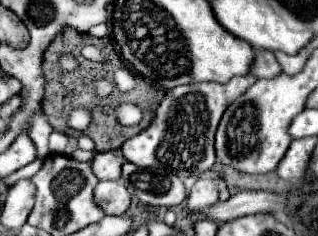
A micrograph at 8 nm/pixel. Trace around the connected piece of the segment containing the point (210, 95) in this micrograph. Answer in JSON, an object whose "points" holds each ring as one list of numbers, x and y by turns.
{"points":[[235,76,227,84,217,82,197,82,187,86,177,86,165,94,161,100,155,120,139,136,129,138,121,150,115,152,97,152,91,160,93,174,99,180,117,180,121,176,121,164,125,160,137,166,165,168,167,172,177,172,179,178,199,176,205,170,211,170,215,164,215,130,225,112,225,108,241,96,257,78,255,76]]}

